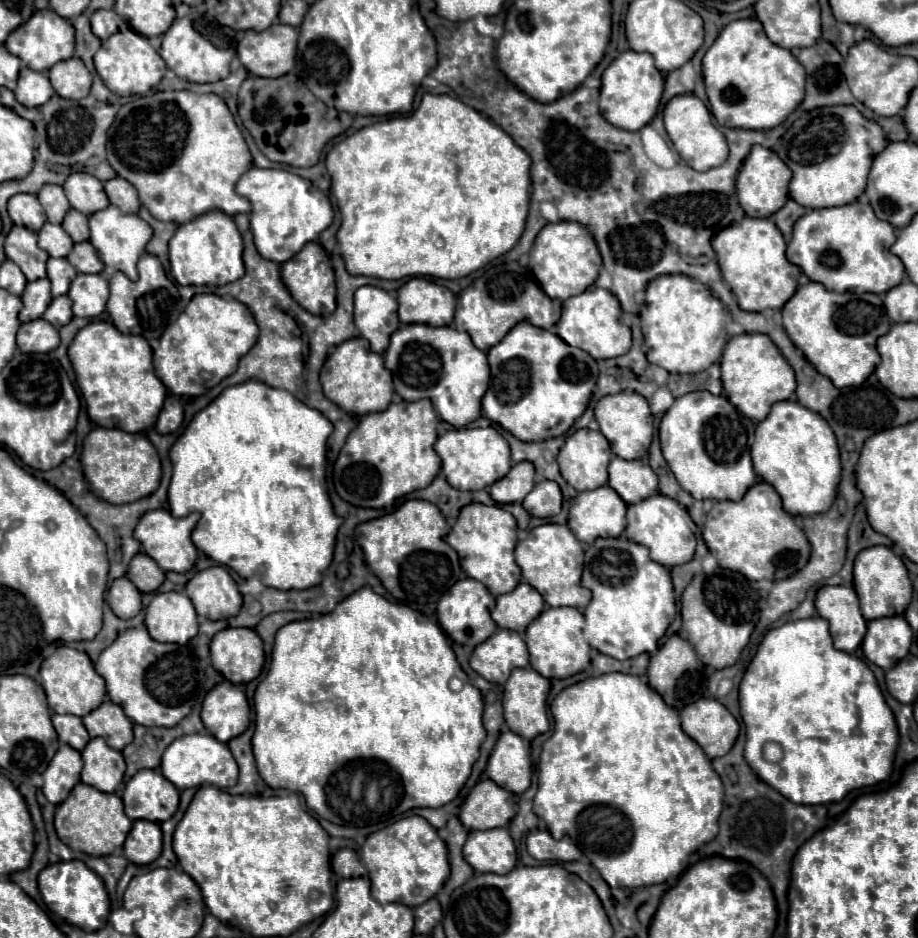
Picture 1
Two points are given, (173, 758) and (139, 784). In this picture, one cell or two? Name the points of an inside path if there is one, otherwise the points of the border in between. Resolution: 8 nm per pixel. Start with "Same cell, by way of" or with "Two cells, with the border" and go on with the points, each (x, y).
Two cells, with the border (159, 768), (159, 770), (162, 772), (162, 775), (165, 775), (166, 779), (169, 779), (170, 783), (173, 783), (174, 787), (177, 787), (181, 792)

